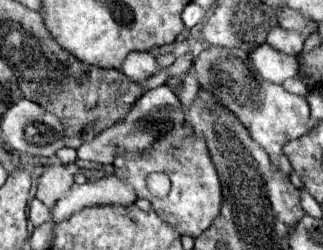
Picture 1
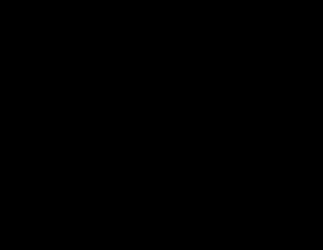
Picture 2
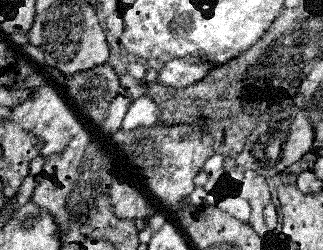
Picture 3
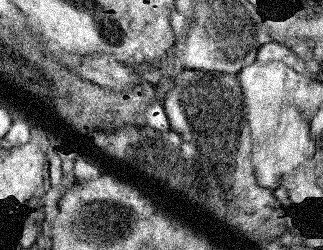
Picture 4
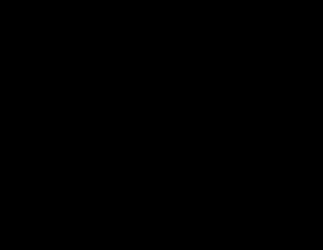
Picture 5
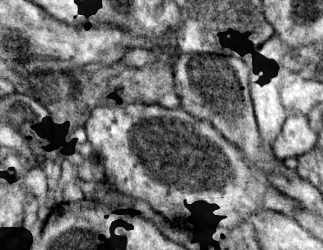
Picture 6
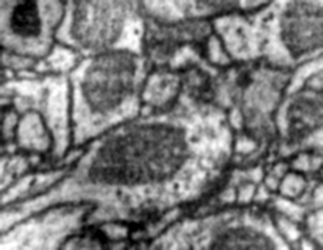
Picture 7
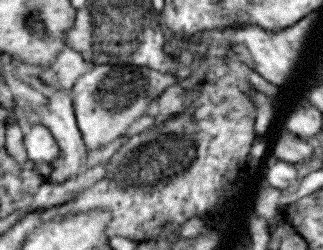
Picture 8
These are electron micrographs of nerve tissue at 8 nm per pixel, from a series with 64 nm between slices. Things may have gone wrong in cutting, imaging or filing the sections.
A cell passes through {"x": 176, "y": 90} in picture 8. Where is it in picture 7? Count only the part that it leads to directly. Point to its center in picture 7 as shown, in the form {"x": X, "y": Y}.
{"x": 160, "y": 87}

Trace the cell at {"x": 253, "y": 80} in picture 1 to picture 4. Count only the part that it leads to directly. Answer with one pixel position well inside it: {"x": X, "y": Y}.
{"x": 287, "y": 153}

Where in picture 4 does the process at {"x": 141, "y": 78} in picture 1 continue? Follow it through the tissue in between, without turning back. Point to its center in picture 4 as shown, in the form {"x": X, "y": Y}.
{"x": 107, "y": 72}

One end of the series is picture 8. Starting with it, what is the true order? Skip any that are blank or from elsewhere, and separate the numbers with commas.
8, 7, 6, 4, 3, 1

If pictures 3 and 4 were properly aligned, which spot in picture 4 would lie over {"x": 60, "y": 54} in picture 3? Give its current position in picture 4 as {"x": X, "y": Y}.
{"x": 239, "y": 52}

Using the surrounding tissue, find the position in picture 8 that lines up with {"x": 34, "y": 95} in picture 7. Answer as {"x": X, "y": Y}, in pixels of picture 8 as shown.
{"x": 35, "y": 105}

